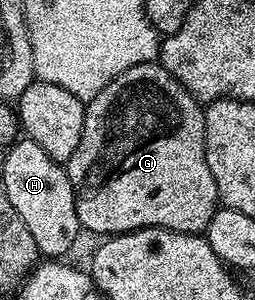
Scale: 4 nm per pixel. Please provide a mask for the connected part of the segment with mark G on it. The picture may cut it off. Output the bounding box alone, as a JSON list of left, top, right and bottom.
[66,61,220,237]

